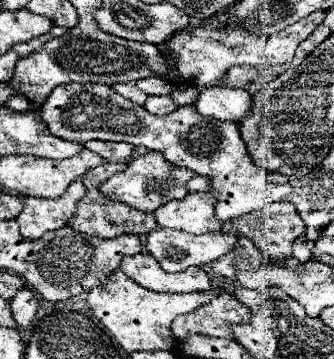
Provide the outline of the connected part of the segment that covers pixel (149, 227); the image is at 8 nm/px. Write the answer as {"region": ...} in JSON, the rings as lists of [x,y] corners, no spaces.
{"region":[[[106,162],[106,164],[100,164],[100,166],[96,166],[96,168],[88,170],[88,172],[82,176],[82,182],[86,184],[88,192],[86,192],[86,196],[80,200],[76,216],[68,222],[68,226],[70,226],[72,230],[84,232],[84,234],[92,234],[92,236],[98,236],[98,238],[114,238],[114,236],[120,236],[120,234],[126,234],[126,232],[146,236],[148,232],[152,232],[152,230],[158,226],[158,224],[156,224],[156,218],[154,218],[150,212],[132,210],[128,204],[112,202],[110,198],[104,198],[104,196],[100,194],[100,184],[106,182],[110,176],[114,176],[114,174],[120,172],[120,170],[126,170],[126,164],[124,164],[124,162]]]}

